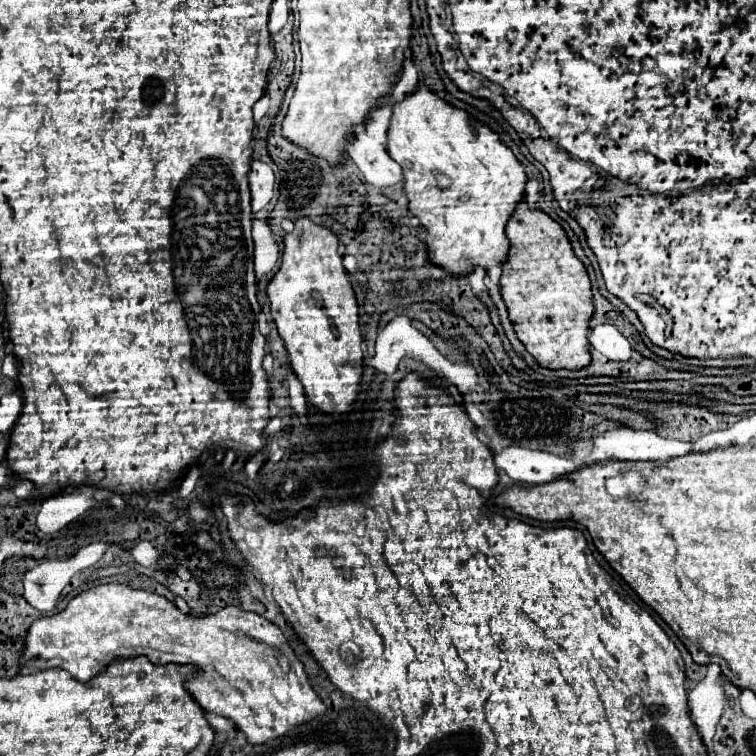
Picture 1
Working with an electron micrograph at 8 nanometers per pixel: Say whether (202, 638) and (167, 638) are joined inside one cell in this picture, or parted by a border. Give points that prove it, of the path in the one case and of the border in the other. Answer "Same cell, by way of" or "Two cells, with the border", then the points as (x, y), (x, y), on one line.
Same cell, by way of (184, 638)

